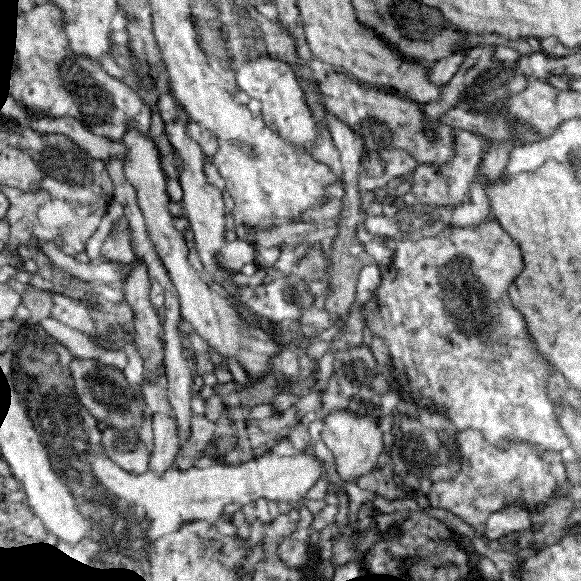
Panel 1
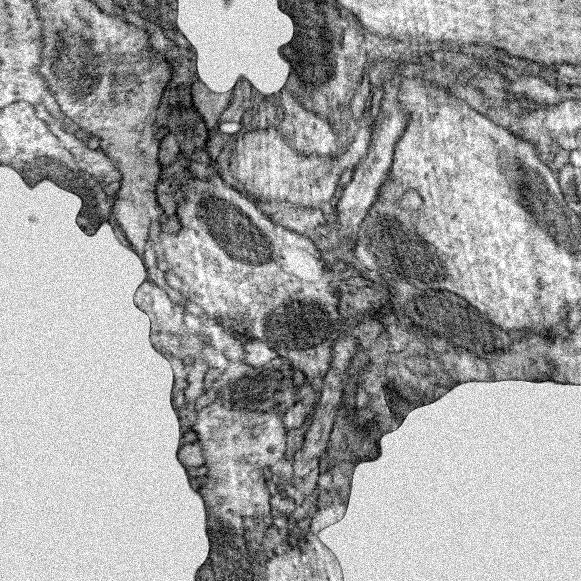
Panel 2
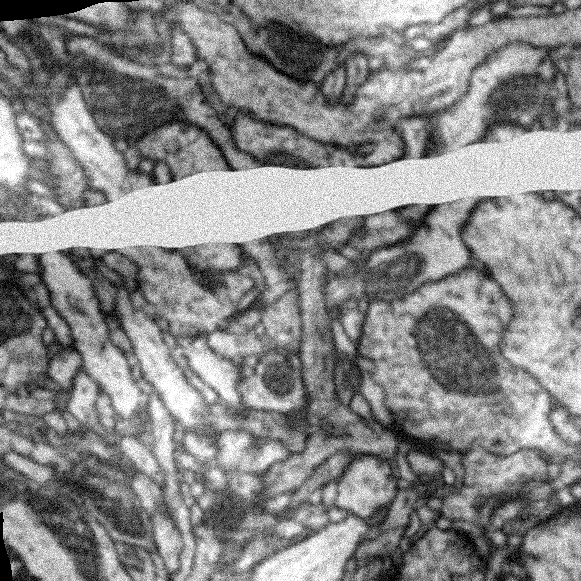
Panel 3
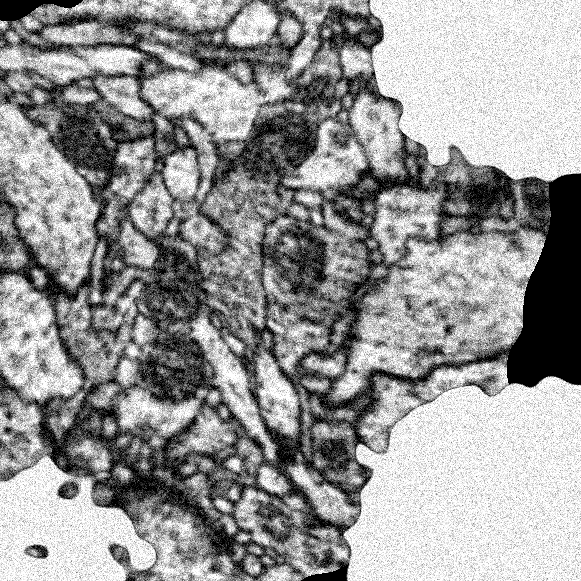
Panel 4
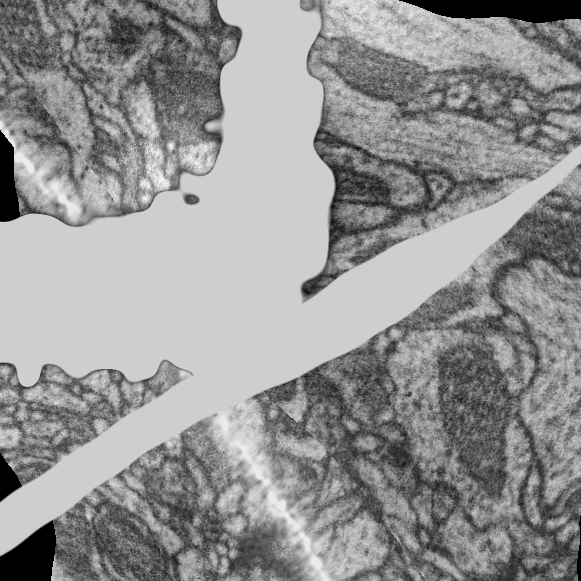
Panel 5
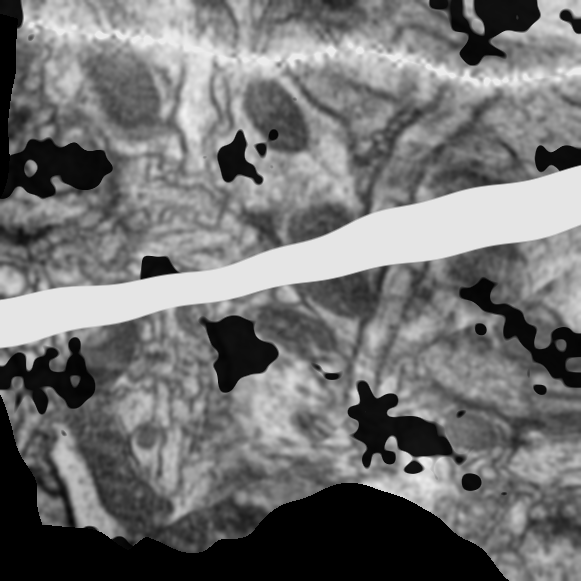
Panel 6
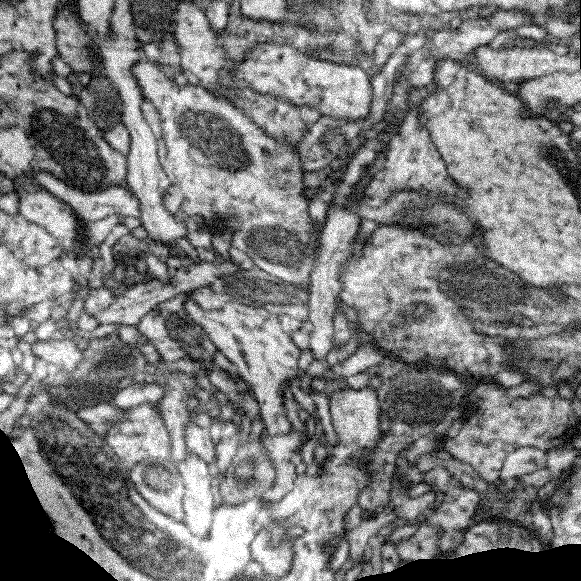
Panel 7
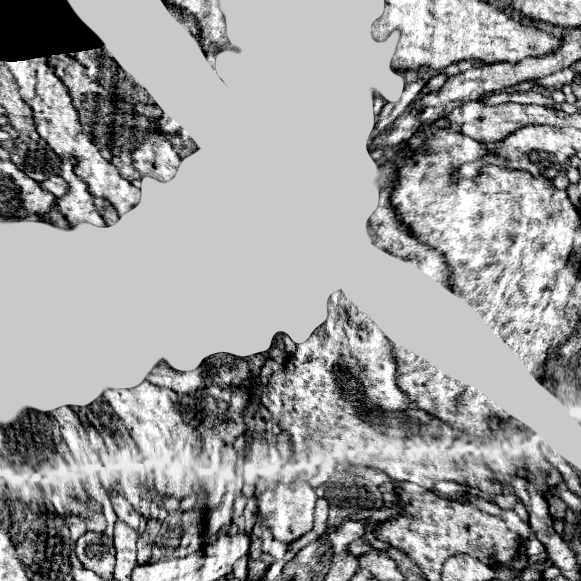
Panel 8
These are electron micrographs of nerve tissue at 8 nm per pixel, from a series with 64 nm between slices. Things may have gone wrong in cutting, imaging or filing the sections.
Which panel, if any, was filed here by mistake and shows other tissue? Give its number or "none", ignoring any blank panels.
4

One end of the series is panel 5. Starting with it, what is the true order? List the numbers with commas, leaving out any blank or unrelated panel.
5, 3, 1, 8, 7, 6, 2

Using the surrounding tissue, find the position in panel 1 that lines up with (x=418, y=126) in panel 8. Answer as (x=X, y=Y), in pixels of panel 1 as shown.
(x=487, y=102)

